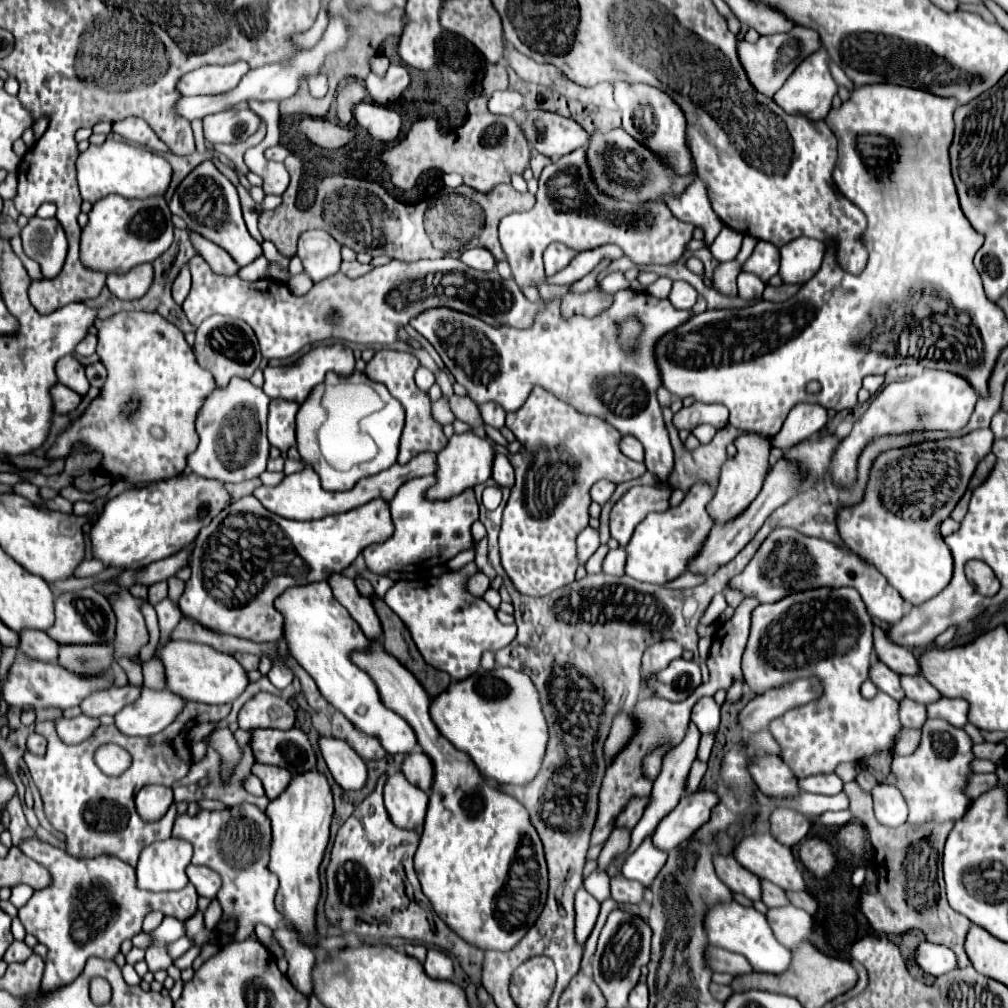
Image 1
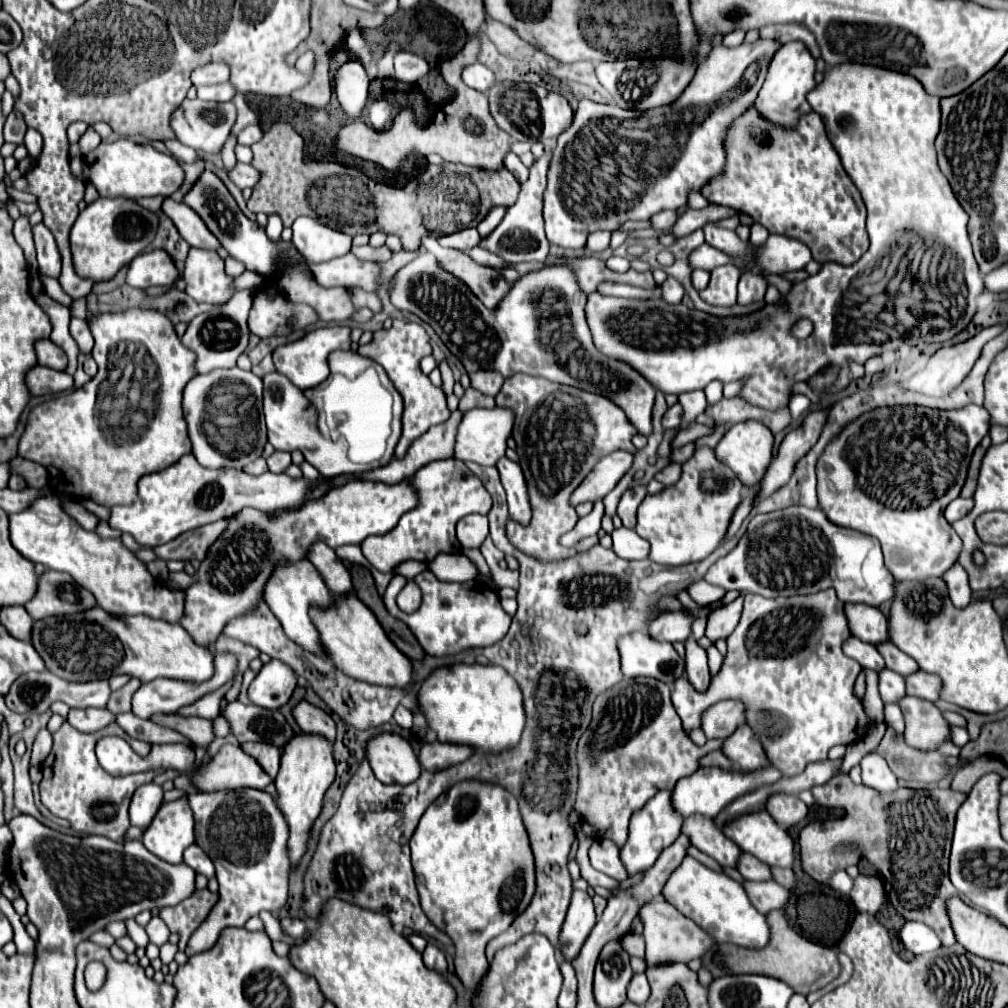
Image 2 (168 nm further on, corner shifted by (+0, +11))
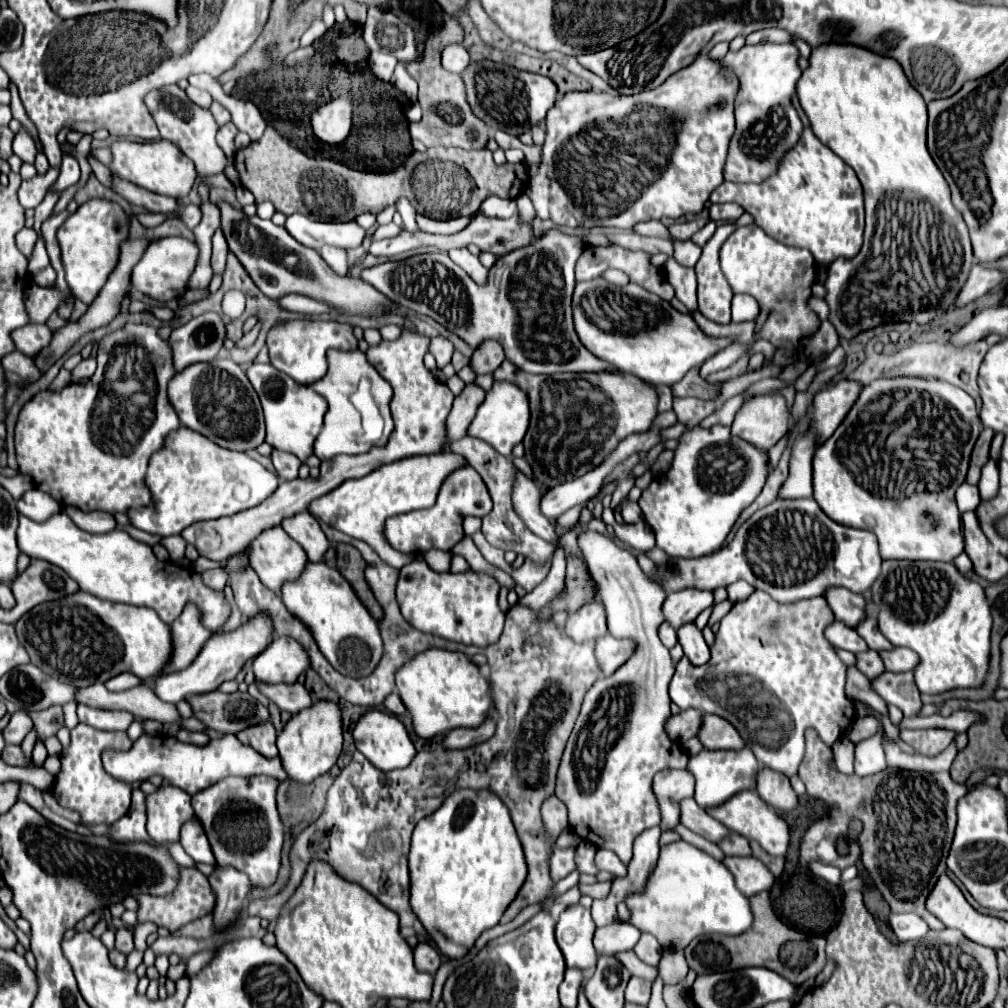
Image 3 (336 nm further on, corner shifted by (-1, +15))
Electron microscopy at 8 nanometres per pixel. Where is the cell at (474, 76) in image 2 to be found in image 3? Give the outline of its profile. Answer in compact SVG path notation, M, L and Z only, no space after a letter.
M448 44L442 48L442 66L450 72L462 74L470 62L470 56L462 44Z

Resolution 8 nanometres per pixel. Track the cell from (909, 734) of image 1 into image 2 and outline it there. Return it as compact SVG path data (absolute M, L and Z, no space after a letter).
M887 704L885 706L885 724L891 726L897 734L903 734L905 730L905 718L903 718L903 712L897 704Z

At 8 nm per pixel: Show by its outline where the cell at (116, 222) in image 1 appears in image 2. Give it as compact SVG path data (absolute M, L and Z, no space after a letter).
M97 198L85 210L79 212L71 228L71 252L77 274L83 278L109 280L119 268L127 266L145 246L149 246L159 230L159 216L131 198Z

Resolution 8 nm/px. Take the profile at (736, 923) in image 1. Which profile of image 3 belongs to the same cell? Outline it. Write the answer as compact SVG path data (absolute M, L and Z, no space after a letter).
M684 840L662 846L658 864L650 880L646 880L644 890L628 894L626 906L630 910L628 924L656 936L660 946L678 950L700 934L716 932L736 936L752 926L748 898L736 888L730 870Z

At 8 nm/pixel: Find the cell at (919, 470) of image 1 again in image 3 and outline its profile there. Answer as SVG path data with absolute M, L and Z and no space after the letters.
M928 376L874 380L864 386L858 402L836 432L816 448L812 458L814 498L832 520L874 532L884 560L952 562L964 550L954 492L966 480L968 454L980 430L982 426L974 398L946 380Z

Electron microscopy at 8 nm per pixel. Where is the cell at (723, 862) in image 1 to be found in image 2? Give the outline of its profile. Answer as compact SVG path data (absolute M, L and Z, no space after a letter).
M689 816L687 822L683 822L683 832L691 838L695 848L715 858L723 868L737 868L741 850L705 816Z

